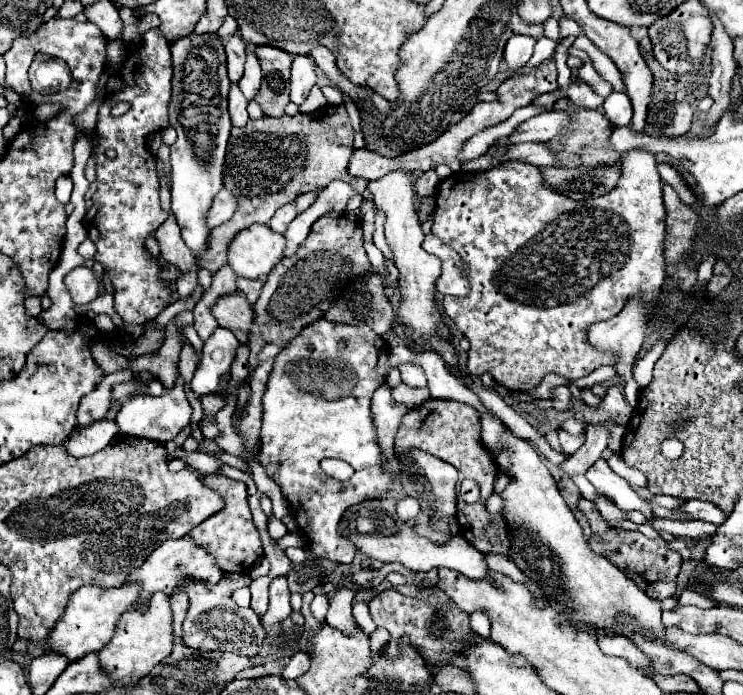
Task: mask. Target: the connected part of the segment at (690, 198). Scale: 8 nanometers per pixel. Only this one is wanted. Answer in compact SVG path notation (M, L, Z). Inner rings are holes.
M659 164L659 174L661 174L661 178L663 178L667 184L671 184L671 186L677 190L679 198L681 198L685 204L693 204L693 202L695 202L693 192L689 192L687 184L683 182L683 178L677 174L677 170L675 170L673 166L669 166L669 164Z

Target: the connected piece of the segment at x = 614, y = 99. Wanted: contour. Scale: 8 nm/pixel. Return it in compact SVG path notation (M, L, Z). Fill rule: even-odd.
M611 92L603 102L603 110L605 110L605 116L609 118L611 124L615 124L615 126L629 126L631 124L633 108L631 108L631 100L625 92Z

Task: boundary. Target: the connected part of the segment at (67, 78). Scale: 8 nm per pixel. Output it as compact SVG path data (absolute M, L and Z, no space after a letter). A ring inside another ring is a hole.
M37 54L31 64L31 86L41 94L55 94L73 82L69 66L63 60L51 58L47 54Z

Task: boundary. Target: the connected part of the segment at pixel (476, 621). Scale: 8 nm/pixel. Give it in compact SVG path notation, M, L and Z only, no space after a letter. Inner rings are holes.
M475 610L475 612L471 612L470 615L470 625L479 636L483 636L485 640L489 640L491 638L491 626L489 626L489 618L487 618L487 614L483 612L483 610Z

